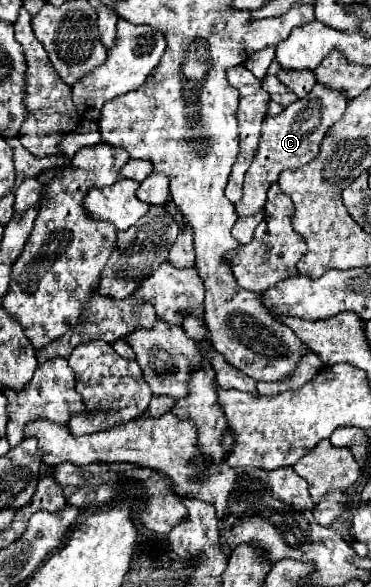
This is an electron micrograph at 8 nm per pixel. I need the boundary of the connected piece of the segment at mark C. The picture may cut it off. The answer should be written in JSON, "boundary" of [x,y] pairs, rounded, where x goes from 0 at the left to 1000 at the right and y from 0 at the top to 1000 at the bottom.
{"boundary":[[[846,145],[846,152],[819,169],[803,169],[787,179],[776,179],[765,193],[744,199],[717,199],[717,206],[706,210],[690,267],[663,295],[658,336],[642,342],[642,366],[695,363],[717,346],[717,329],[728,315],[749,308],[765,288],[803,288],[857,264],[879,223],[927,196],[933,179],[938,169],[922,158],[879,152],[868,145]]]}

